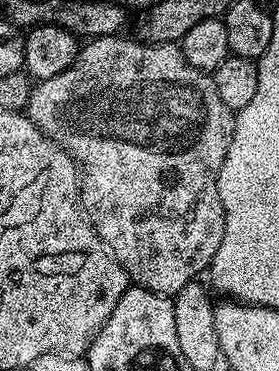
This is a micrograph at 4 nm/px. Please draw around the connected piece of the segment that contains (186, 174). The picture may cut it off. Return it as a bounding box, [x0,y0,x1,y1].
[27,34,235,298]

